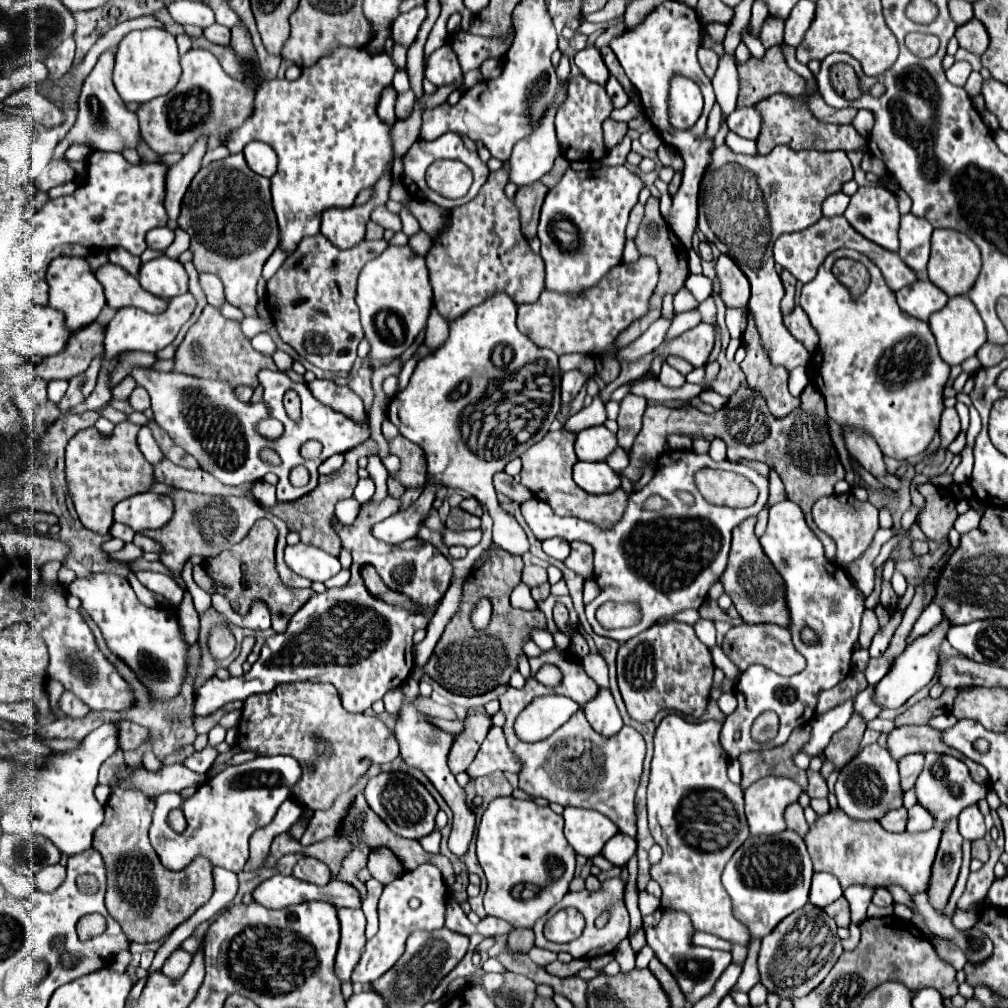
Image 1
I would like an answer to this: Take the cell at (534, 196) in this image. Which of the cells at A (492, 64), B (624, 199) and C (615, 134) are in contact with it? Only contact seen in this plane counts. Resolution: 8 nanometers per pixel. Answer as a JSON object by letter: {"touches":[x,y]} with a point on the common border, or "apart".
{"A":"apart","B":{"touches":[540,212]},"C":"apart"}

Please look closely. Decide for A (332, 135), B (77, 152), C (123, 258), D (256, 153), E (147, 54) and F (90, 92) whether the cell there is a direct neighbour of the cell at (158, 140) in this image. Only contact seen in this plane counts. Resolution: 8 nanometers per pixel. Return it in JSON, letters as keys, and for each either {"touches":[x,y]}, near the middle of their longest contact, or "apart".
{"A":{"touches":[246,121]},"B":"apart","C":"apart","D":"apart","E":{"touches":[173,86]},"F":{"touches":[138,124]}}

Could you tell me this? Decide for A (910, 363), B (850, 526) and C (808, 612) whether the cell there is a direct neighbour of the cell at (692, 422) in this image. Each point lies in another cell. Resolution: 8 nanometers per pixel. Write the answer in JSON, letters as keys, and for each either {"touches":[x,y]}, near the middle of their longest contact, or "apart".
{"A":{"touches":[823,398]},"B":{"touches":[821,529]},"C":{"touches":[811,530]}}

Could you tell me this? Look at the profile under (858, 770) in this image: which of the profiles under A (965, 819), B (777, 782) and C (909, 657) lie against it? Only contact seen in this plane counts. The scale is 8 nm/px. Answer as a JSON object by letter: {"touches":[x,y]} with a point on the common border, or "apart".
{"A":"apart","B":"apart","C":"apart"}

